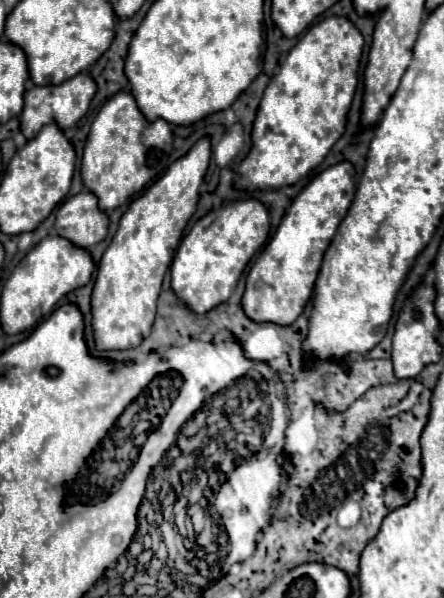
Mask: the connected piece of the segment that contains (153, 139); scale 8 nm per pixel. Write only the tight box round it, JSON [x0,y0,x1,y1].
[82,91,170,211]

